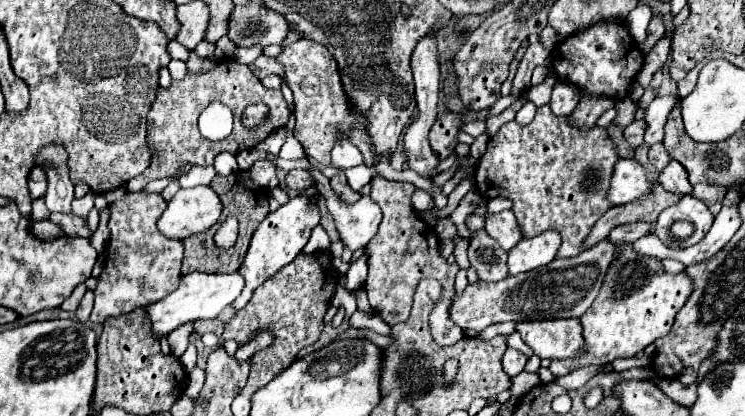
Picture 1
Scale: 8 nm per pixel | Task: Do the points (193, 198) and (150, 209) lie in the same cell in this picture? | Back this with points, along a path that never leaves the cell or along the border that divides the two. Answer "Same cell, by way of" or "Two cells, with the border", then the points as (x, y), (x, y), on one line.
Two cells, with the border (168, 203), (161, 216), (158, 217), (157, 228), (159, 228), (159, 232), (163, 236), (166, 236), (166, 239), (178, 240), (183, 243)

